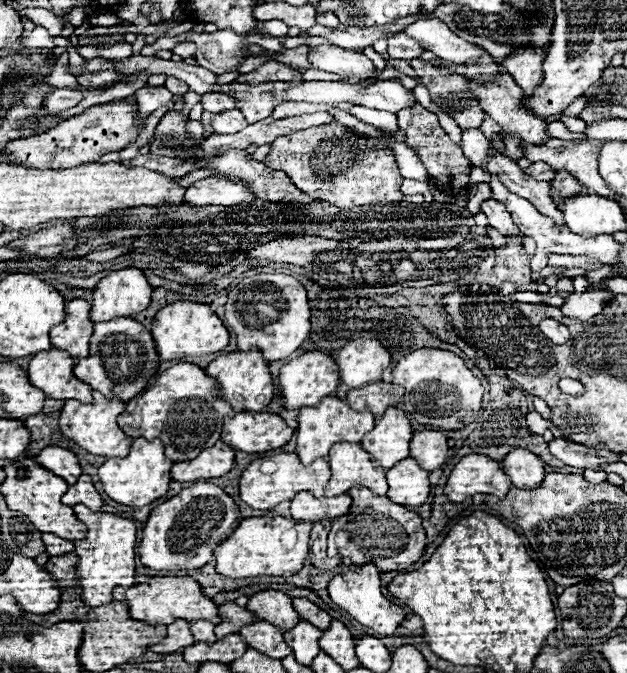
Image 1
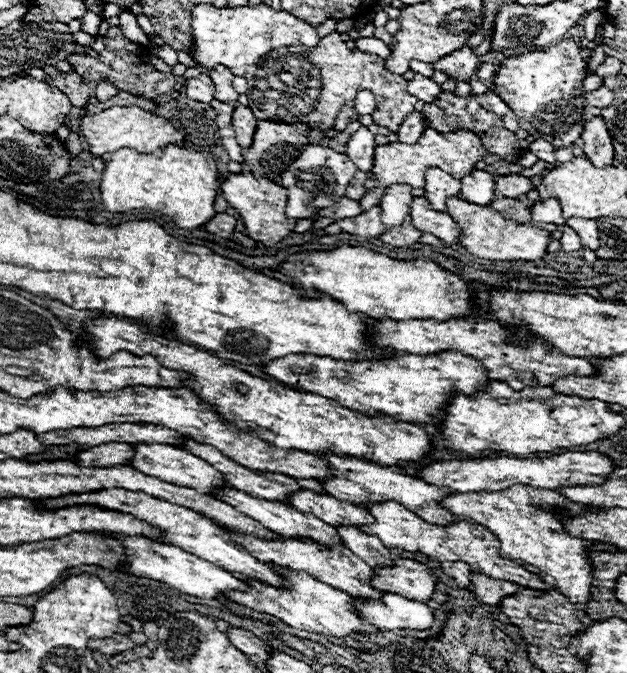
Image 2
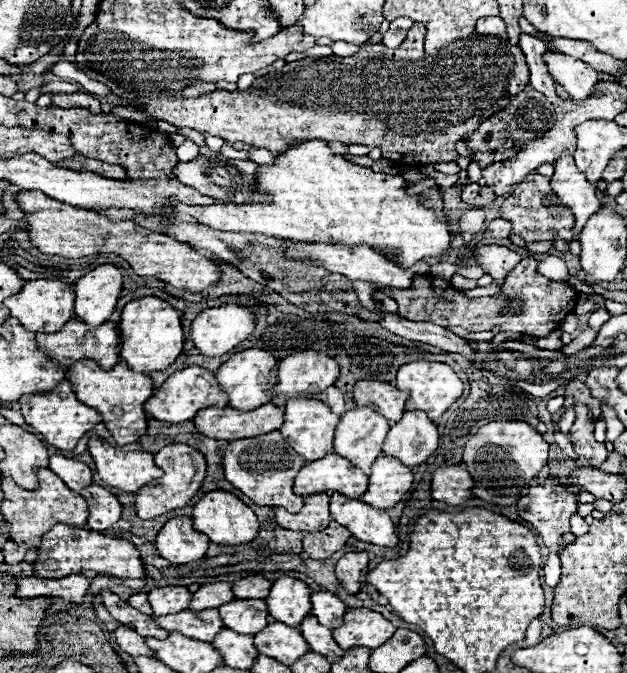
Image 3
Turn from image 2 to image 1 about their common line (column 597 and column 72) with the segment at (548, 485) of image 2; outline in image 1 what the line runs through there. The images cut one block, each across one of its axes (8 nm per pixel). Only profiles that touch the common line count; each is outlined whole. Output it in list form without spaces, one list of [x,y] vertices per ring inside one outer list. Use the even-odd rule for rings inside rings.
[[[48,446],[44,448],[38,456],[36,462],[40,466],[44,466],[46,470],[50,470],[52,474],[60,476],[62,480],[66,480],[68,484],[74,484],[80,478],[80,464],[74,452],[58,448],[58,446]]]

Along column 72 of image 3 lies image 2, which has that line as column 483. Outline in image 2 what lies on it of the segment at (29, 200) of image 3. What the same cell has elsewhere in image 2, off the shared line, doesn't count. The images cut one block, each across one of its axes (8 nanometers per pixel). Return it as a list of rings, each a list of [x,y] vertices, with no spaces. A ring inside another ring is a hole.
[[[450,198],[446,202],[448,214],[454,218],[454,222],[462,228],[462,238],[458,240],[460,246],[464,246],[470,254],[486,260],[540,260],[546,254],[546,248],[550,244],[550,232],[526,226],[518,222],[510,222],[502,218],[496,210],[490,210],[490,206],[470,206],[470,202],[462,202],[462,198]]]

